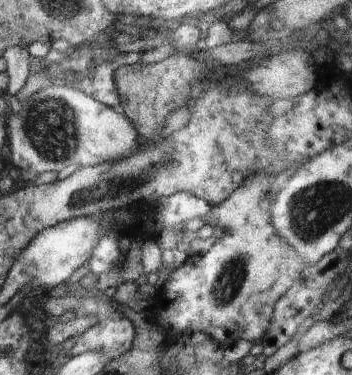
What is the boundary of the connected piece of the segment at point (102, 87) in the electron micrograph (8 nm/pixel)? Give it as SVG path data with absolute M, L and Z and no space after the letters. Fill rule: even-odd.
M119 53L117 58L107 60L105 64L97 66L91 78L91 96L101 104L118 107L120 96L114 81L114 72L122 65L129 65L140 57L140 53Z

